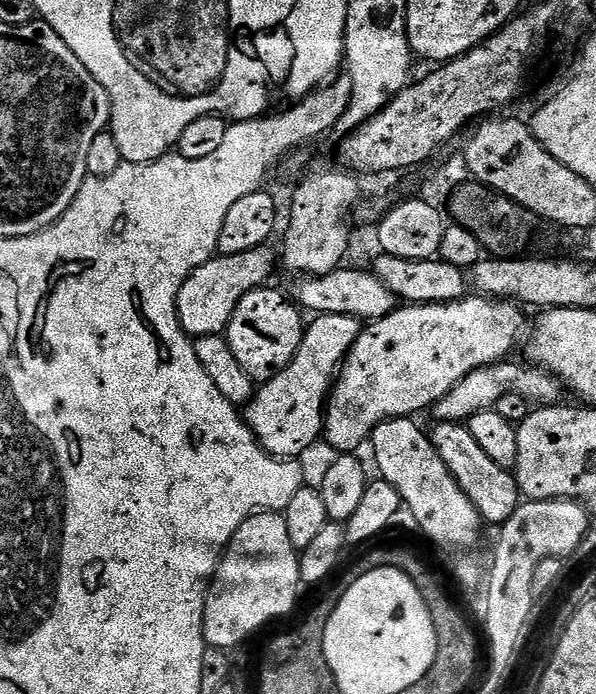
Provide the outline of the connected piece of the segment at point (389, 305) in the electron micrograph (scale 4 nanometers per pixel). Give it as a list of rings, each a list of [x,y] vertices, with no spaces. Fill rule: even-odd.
[[[341,266],[325,276],[306,276],[297,279],[294,300],[301,309],[309,308],[312,314],[346,314],[361,322],[375,322],[395,312],[398,297],[371,271],[358,272],[349,266]]]

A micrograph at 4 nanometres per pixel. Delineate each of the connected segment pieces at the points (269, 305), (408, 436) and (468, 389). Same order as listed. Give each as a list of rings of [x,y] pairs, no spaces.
[[[272,286],[256,288],[246,298],[238,302],[238,310],[230,318],[226,329],[226,339],[238,366],[254,382],[263,382],[274,378],[298,354],[302,338],[306,331],[306,320],[303,320],[301,309],[291,299],[288,300]]]
[[[401,418],[398,420],[384,420],[375,428],[370,437],[370,449],[372,456],[376,459],[376,468],[379,479],[390,482],[394,490],[400,492],[400,498],[406,512],[416,519],[416,524],[436,544],[444,548],[472,548],[480,540],[480,528],[482,521],[480,512],[470,502],[468,495],[458,486],[458,482],[450,474],[446,462],[438,454],[438,450],[432,445],[431,435],[416,425],[417,421],[412,418]]]
[[[512,363],[489,364],[488,367],[474,370],[469,376],[462,378],[462,382],[458,382],[458,386],[454,386],[454,390],[446,394],[446,398],[434,405],[434,413],[436,412],[437,416],[435,419],[440,422],[467,422],[474,414],[495,408],[502,397],[514,391],[540,406],[552,406],[559,401],[556,399],[559,398],[560,392],[562,393],[562,385],[551,372],[535,366],[519,368]]]

